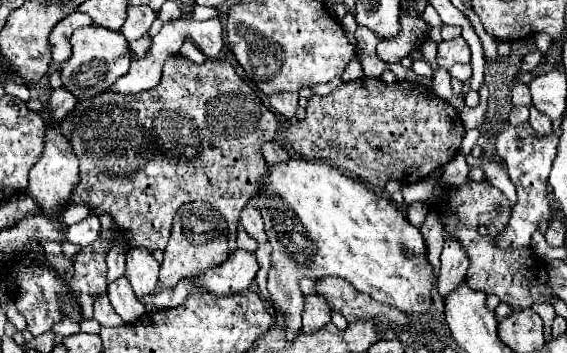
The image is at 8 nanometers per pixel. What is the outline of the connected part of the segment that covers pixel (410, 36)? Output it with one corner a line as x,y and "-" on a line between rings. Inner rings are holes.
401,18
401,32
393,38
379,38
377,56
383,62
399,62
425,40
425,22
419,18

